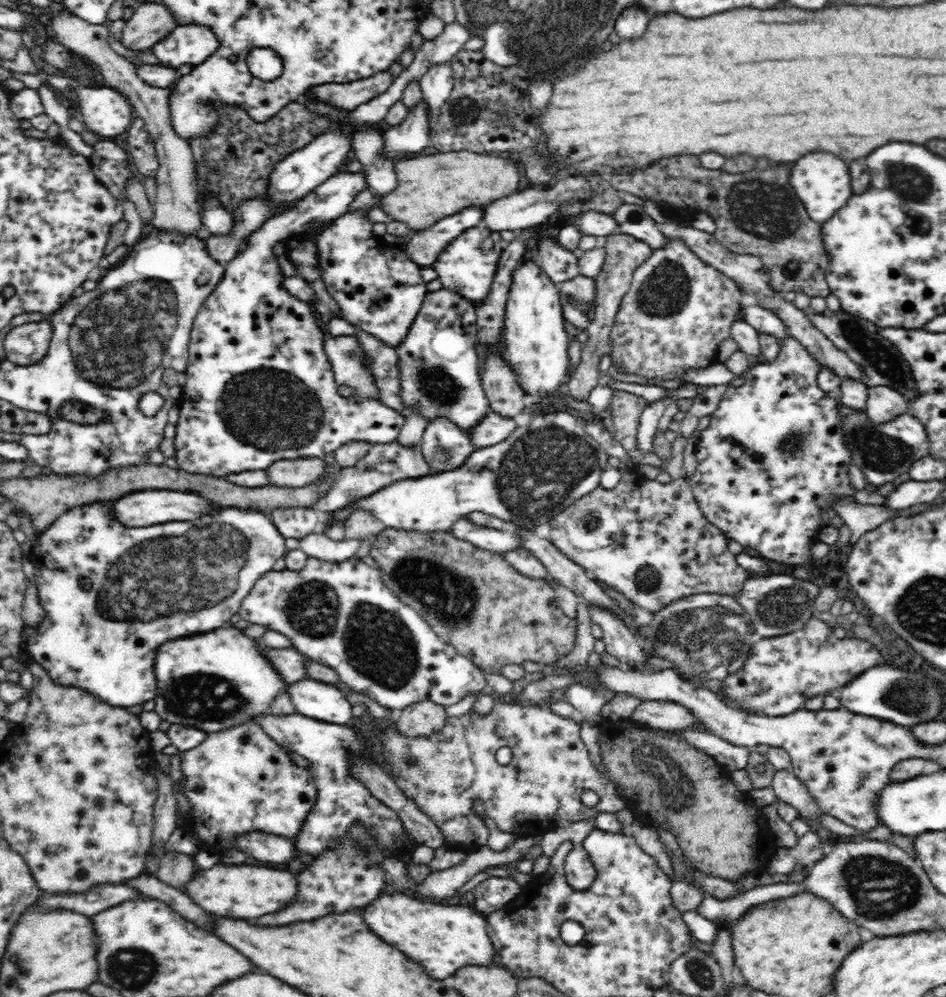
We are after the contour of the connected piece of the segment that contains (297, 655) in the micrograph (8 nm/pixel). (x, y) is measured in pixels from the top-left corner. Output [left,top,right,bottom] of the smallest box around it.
[264,648,307,683]

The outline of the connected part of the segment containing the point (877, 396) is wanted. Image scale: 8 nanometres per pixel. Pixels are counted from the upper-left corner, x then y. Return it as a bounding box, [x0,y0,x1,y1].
[865,386,909,424]

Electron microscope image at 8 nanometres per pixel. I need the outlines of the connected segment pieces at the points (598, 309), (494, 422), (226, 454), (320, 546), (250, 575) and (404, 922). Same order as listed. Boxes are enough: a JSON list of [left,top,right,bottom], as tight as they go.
[[569,232,652,400],[468,411,516,451],[175,169,405,478],[299,532,362,561],[22,500,288,709],[363,892,494,978]]

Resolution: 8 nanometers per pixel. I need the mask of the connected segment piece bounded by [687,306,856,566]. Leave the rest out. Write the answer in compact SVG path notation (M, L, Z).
M746 306L741 308L737 317L746 321L748 325L753 326L759 333L772 335L779 340L781 349L779 350L778 363L755 365L754 368L749 368L746 373L742 374L740 381L738 381L738 388L726 387L726 392L719 402L718 408L711 416L710 425L700 432L697 437L698 441L695 448L697 469L687 481L693 490L693 496L698 507L702 510L704 517L713 526L716 526L726 536L727 540L738 542L742 548L751 547L756 549L762 558L768 559L770 562L775 562L776 564L782 562L788 565L802 566L812 561L810 558L810 547L818 542L818 534L822 530L822 522L820 522L822 508L830 508L830 502L834 498L852 496L856 491L850 485L848 468L852 465L852 459L850 459L850 451L846 447L844 432L842 432L842 423L840 423L840 416L844 409L836 400L828 398L828 395L818 387L816 374L821 369L818 361L812 357L812 354L808 353L808 350L804 349L804 346L800 345L798 339L788 333L786 325L784 325L784 322L782 322L782 319L778 315L760 306Z

